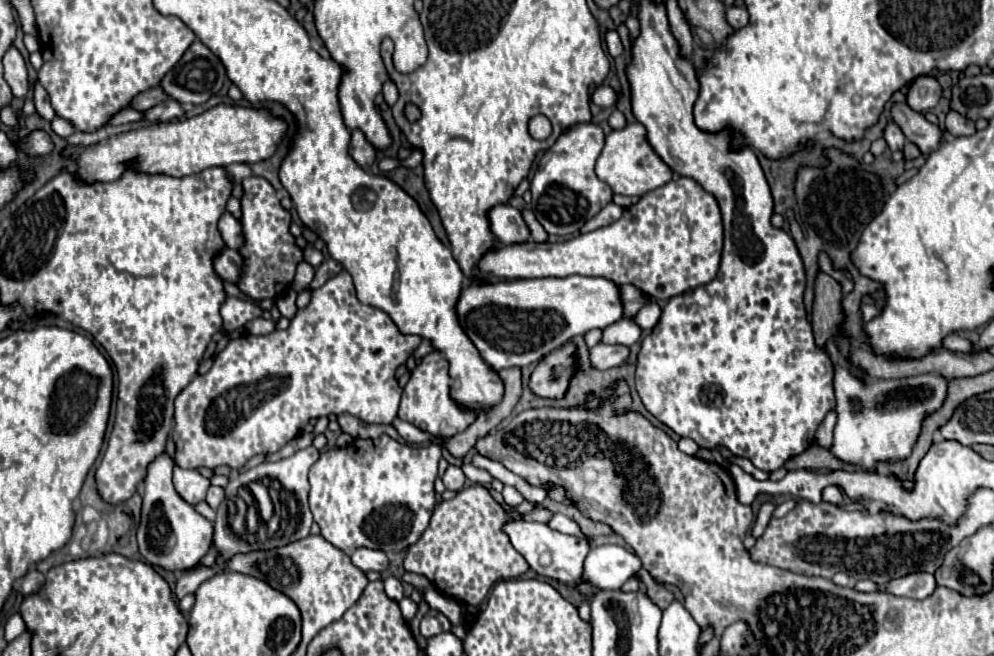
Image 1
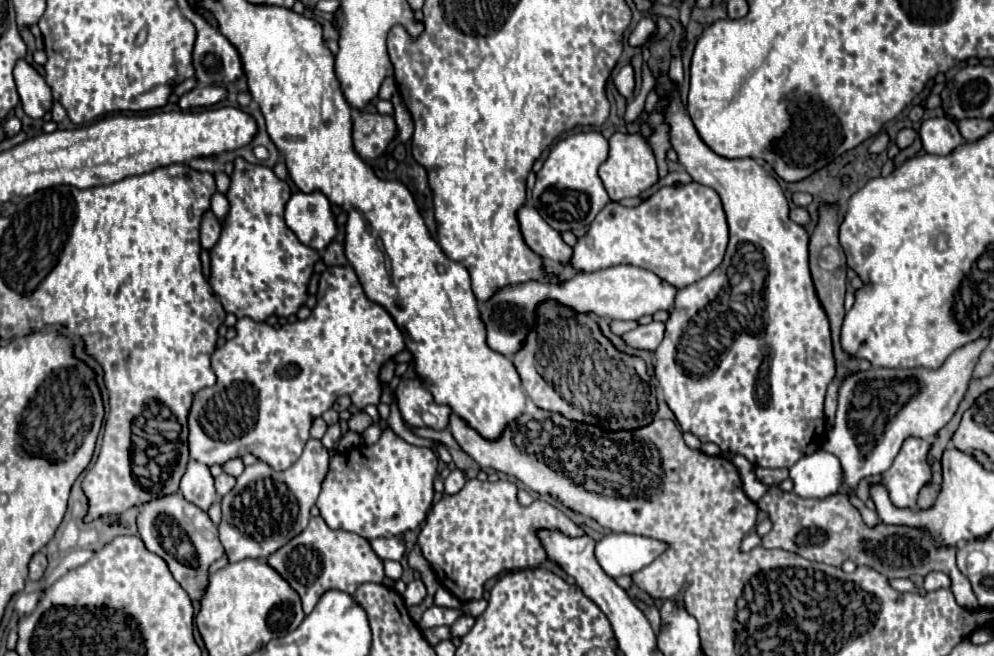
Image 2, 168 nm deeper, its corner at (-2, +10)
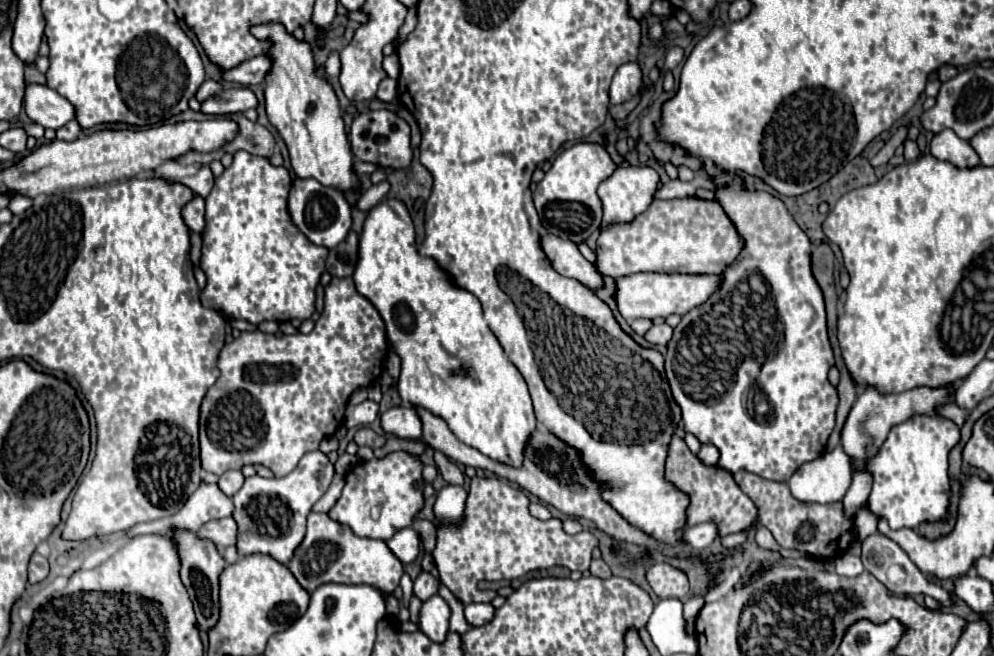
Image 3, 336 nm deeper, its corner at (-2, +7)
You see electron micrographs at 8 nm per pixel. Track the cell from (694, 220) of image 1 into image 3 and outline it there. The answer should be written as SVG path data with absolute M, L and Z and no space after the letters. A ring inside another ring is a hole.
M699 197L655 199L647 211L629 223L613 223L601 229L595 249L595 269L613 279L639 273L689 273L689 275L719 275L741 251L739 239L731 219L717 201Z

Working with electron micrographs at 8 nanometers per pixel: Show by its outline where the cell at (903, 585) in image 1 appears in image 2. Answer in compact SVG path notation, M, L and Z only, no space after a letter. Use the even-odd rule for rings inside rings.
M931 572L929 576L925 576L925 590L933 592L939 588L949 588L951 586L951 578L945 572Z

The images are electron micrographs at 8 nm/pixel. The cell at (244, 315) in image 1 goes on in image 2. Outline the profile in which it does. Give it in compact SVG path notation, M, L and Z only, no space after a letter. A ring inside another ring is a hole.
M235 158L235 168L231 174L231 186L227 190L229 212L221 222L221 236L217 244L211 248L211 276L209 286L219 296L225 312L235 314L237 318L251 318L255 322L265 322L271 314L275 316L291 316L295 314L307 300L307 286L313 274L315 262L321 260L321 254L313 248L307 248L297 240L297 236L289 230L283 220L285 204L291 198L291 188L285 180L279 180L271 168L263 164L249 164L243 158Z

